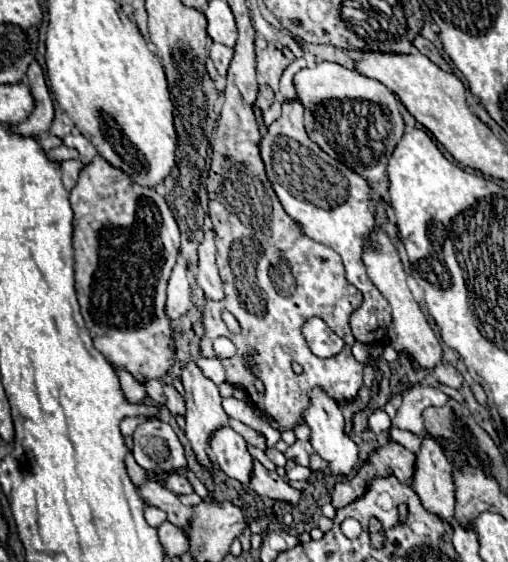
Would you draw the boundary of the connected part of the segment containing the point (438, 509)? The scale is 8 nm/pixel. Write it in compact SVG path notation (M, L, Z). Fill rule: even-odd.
M425 438L421 444L411 488L417 492L427 512L439 516L447 524L455 522L453 468L433 438Z

